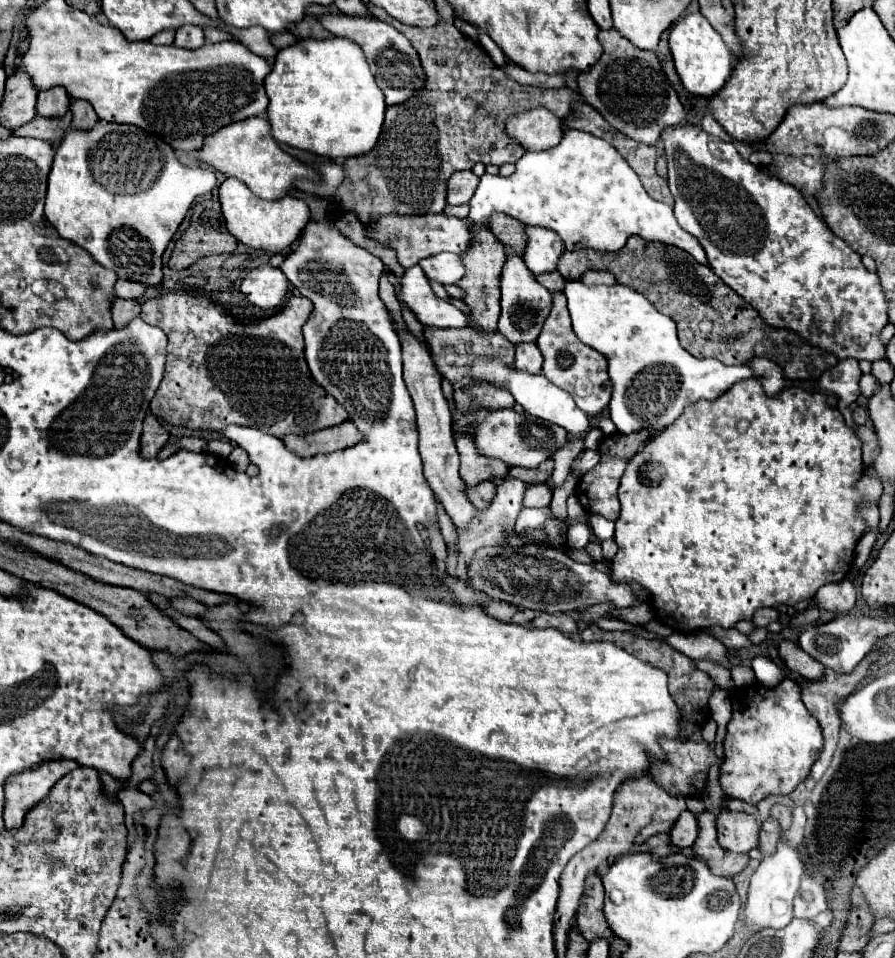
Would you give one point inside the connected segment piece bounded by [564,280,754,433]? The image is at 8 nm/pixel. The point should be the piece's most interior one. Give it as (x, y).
(654, 378)

